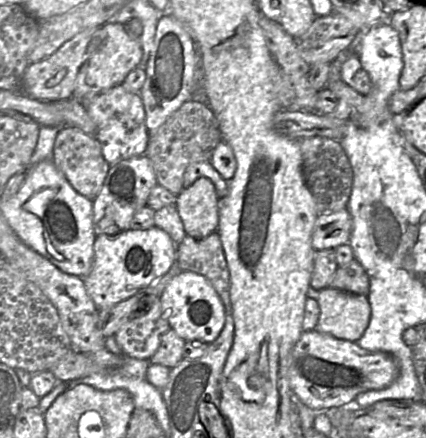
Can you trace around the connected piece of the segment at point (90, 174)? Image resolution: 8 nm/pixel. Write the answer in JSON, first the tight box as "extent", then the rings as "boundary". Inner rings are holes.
{"extent":[52,126,110,202],"boundary":[[[73,126],[60,128],[54,144],[52,161],[74,190],[92,202],[100,193],[110,169],[96,137]]]}

